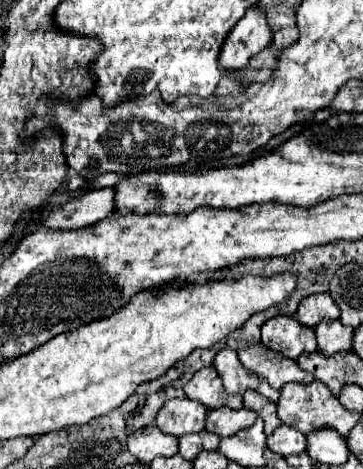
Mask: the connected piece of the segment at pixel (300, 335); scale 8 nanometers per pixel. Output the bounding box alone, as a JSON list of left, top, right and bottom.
[261,317,317,359]

